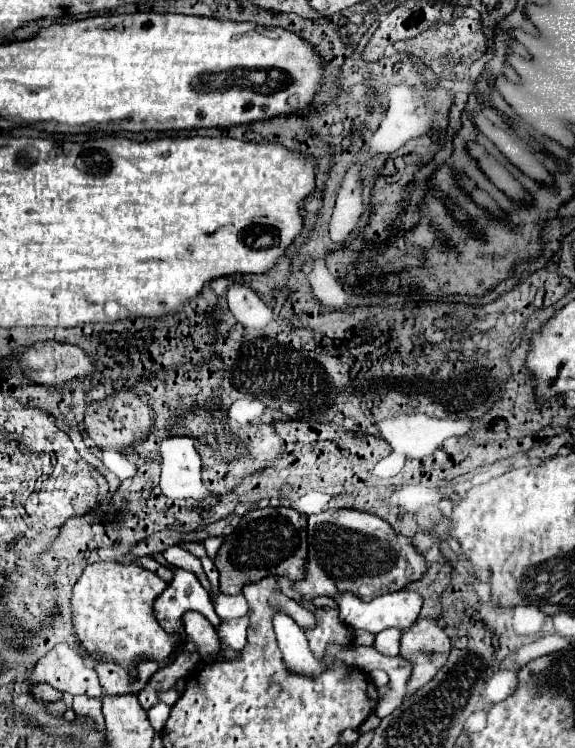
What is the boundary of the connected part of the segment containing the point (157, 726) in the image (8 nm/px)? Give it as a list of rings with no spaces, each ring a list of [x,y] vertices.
[[[161,703],[161,705],[154,705],[147,711],[147,718],[149,719],[153,729],[160,732],[163,730],[170,713],[171,707],[165,705],[165,703]]]

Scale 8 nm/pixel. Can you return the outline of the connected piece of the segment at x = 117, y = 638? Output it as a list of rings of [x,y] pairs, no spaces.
[[[117,561],[87,565],[73,585],[71,595],[71,619],[81,647],[97,661],[121,665],[129,673],[129,681],[135,683],[137,679],[131,675],[131,667],[137,661],[149,659],[161,663],[171,655],[181,639],[181,633],[177,631],[167,633],[153,611],[155,599],[167,587],[167,581],[139,565],[119,565]]]

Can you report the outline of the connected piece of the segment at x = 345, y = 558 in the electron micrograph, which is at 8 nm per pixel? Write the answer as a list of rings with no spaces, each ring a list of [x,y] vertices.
[[[327,509],[309,515],[307,539],[309,557],[305,575],[293,583],[293,591],[301,593],[309,605],[315,597],[337,597],[341,593],[353,593],[363,601],[371,601],[383,593],[403,589],[407,583],[417,581],[427,569],[425,559],[415,551],[411,541],[397,537],[397,533],[375,515],[351,509]]]

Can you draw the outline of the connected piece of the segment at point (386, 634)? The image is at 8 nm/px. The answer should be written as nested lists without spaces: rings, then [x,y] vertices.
[[[385,629],[375,635],[373,647],[385,655],[397,655],[399,653],[399,637],[401,637],[399,629]]]

